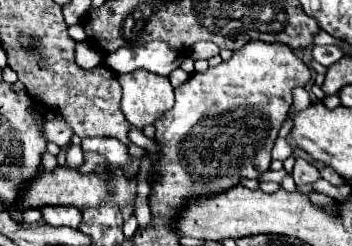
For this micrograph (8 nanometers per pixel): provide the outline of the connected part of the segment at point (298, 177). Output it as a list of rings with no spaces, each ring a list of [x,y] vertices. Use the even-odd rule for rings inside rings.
[[[296,158],[296,164],[294,164],[294,172],[292,172],[292,176],[294,176],[294,182],[296,182],[298,186],[314,184],[316,180],[320,180],[320,172],[318,172],[318,168],[312,166],[312,164],[308,164],[308,162],[302,160],[302,158]]]

